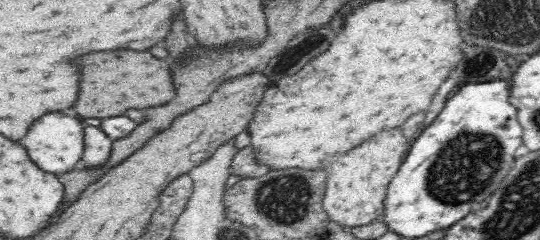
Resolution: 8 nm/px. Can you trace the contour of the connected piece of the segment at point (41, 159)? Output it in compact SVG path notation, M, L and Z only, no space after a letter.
M45 113L41 119L37 119L27 135L19 141L29 157L35 161L35 165L43 171L59 174L71 171L80 166L82 155L84 152L84 125L85 122L65 115L65 113Z

